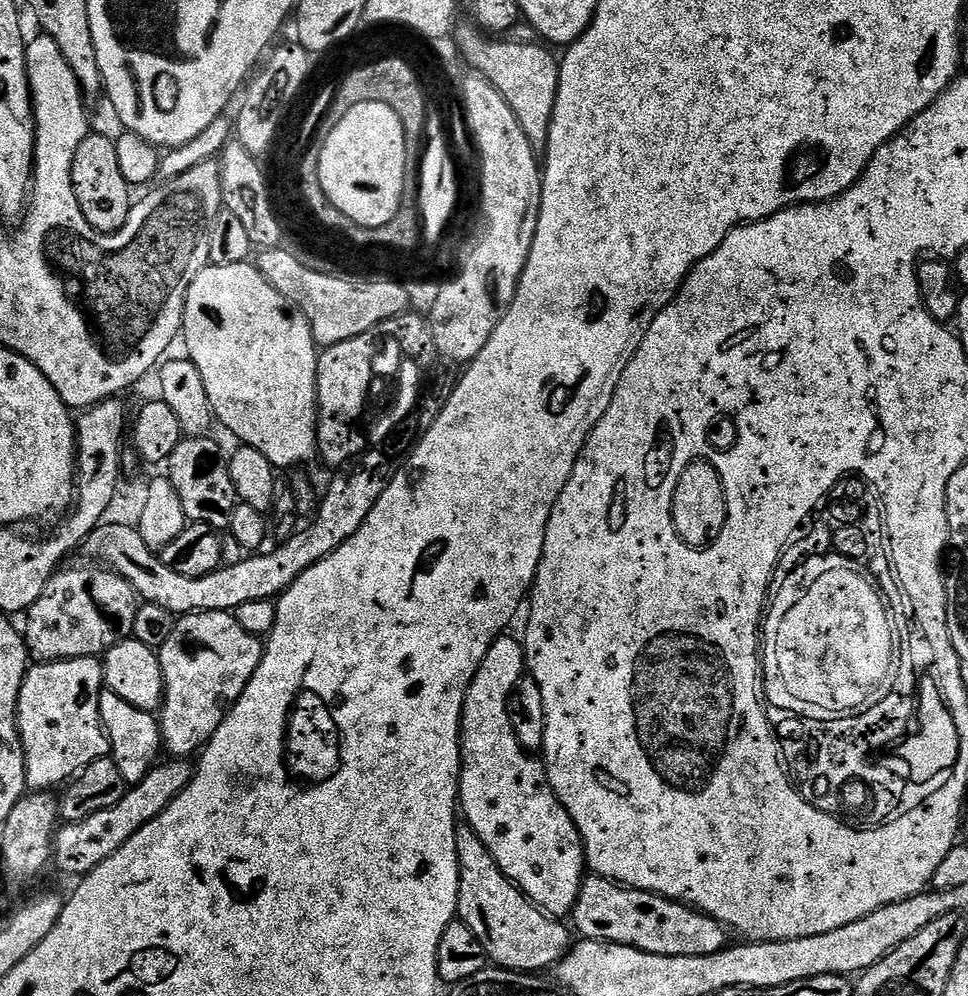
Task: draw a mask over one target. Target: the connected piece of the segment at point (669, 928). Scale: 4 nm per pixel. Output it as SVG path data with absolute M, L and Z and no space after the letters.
M589 875L580 887L578 902L572 907L571 923L585 940L601 940L642 950L646 954L667 956L701 956L718 954L729 943L724 925L712 916L697 912L695 907L667 900L653 892L639 892L615 884L604 876Z

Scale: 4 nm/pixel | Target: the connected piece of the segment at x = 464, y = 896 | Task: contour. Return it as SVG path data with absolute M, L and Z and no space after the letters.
M467 822L456 825L456 845L460 867L458 919L466 922L474 934L478 934L489 961L495 967L525 974L540 974L543 968L555 969L560 959L570 951L574 940L569 925L543 912L516 885L509 882L498 862L494 862L490 850L486 850L482 838L474 834Z

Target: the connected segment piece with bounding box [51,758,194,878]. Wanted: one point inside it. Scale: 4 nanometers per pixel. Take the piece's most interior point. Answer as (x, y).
(79, 848)

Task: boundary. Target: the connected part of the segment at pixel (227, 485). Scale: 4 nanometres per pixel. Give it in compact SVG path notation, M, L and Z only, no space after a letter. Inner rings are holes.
M208 436L181 439L180 445L166 461L166 479L178 490L182 498L182 510L191 523L205 524L217 530L227 529L230 514L237 506L234 482L230 478L228 460L220 453L218 445Z

